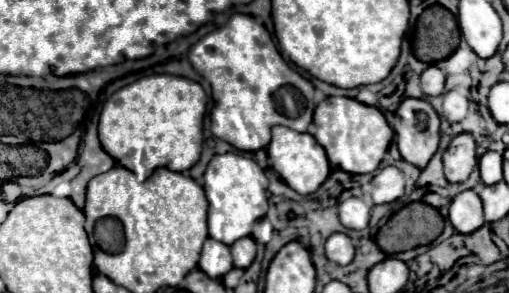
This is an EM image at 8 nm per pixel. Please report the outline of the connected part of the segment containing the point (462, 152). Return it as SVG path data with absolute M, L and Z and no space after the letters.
M470 133L456 135L444 151L444 175L450 183L466 181L476 167L476 141Z

